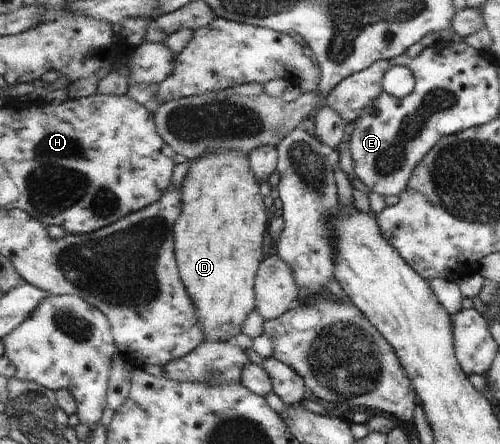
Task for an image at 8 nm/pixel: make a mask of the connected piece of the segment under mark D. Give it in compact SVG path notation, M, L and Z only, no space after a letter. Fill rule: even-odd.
M219 150L218 152L190 160L187 175L181 184L182 215L179 216L178 221L173 226L173 242L176 247L176 258L183 283L190 293L191 299L195 302L196 314L202 328L205 330L207 340L227 341L233 339L235 335L239 335L242 332L243 324L257 307L255 280L257 279L258 269L261 267L262 261L268 257L264 246L267 245L268 229L272 220L269 209L263 203L264 195L259 191L259 183L260 181L255 177L251 169L250 157L246 153L243 153L241 150Z

